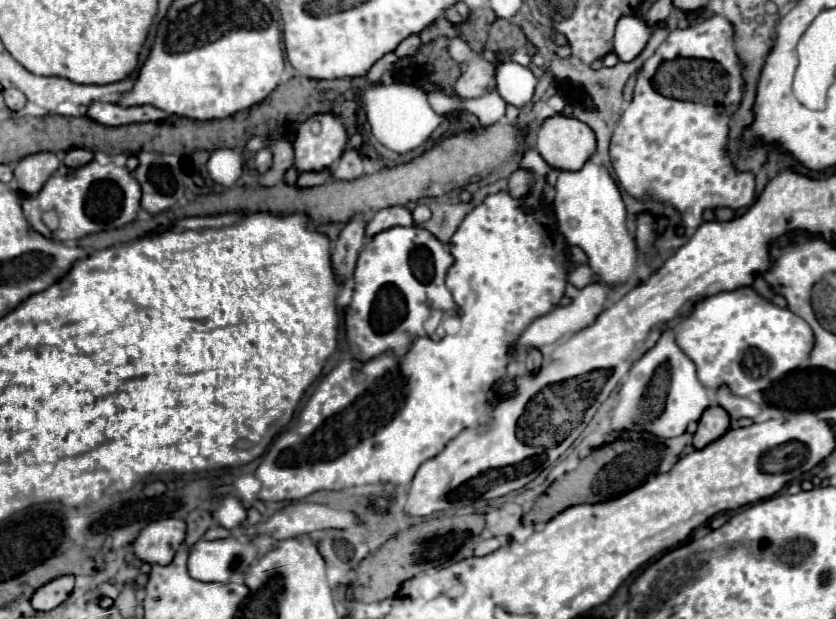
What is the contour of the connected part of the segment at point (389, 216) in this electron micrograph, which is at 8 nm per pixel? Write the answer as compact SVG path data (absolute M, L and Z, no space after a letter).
M390 206L384 210L378 210L372 220L366 224L366 238L374 238L374 234L380 234L382 230L394 228L394 226L412 226L412 214L404 206Z

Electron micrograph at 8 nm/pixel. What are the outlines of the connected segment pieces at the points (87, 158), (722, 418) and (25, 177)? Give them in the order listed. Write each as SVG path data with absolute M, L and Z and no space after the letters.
M76 148L76 150L66 152L64 164L66 164L68 168L80 168L80 166L84 166L84 164L92 162L92 160L94 160L94 152L84 150L84 148Z
M710 406L702 414L702 418L698 422L698 430L694 432L694 448L708 446L710 442L724 436L728 428L730 428L728 412L724 408L720 408L720 406Z
M40 152L22 158L14 168L14 178L18 182L18 188L32 196L40 192L44 182L58 170L60 160L52 152Z

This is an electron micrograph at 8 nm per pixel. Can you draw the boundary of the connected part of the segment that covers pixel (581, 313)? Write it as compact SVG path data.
M568 284L568 286L566 286L566 296L572 298L570 306L558 306L558 308L554 308L552 312L544 314L544 316L538 316L538 318L524 330L524 334L518 338L518 346L520 346L522 350L540 348L540 346L544 346L544 344L554 344L560 336L572 334L572 332L578 332L578 330L590 326L590 324L594 322L594 318L602 312L602 304L604 304L604 300L606 300L606 296L608 296L608 286L604 286L604 284L590 284L590 286L582 288L582 290L578 290L578 288L574 288L572 284Z

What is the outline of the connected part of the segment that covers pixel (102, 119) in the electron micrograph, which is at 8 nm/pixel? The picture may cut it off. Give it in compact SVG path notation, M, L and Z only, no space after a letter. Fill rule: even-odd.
M92 102L88 106L88 118L104 126L126 126L134 122L158 122L166 118L166 112L156 106L120 106L112 102Z

